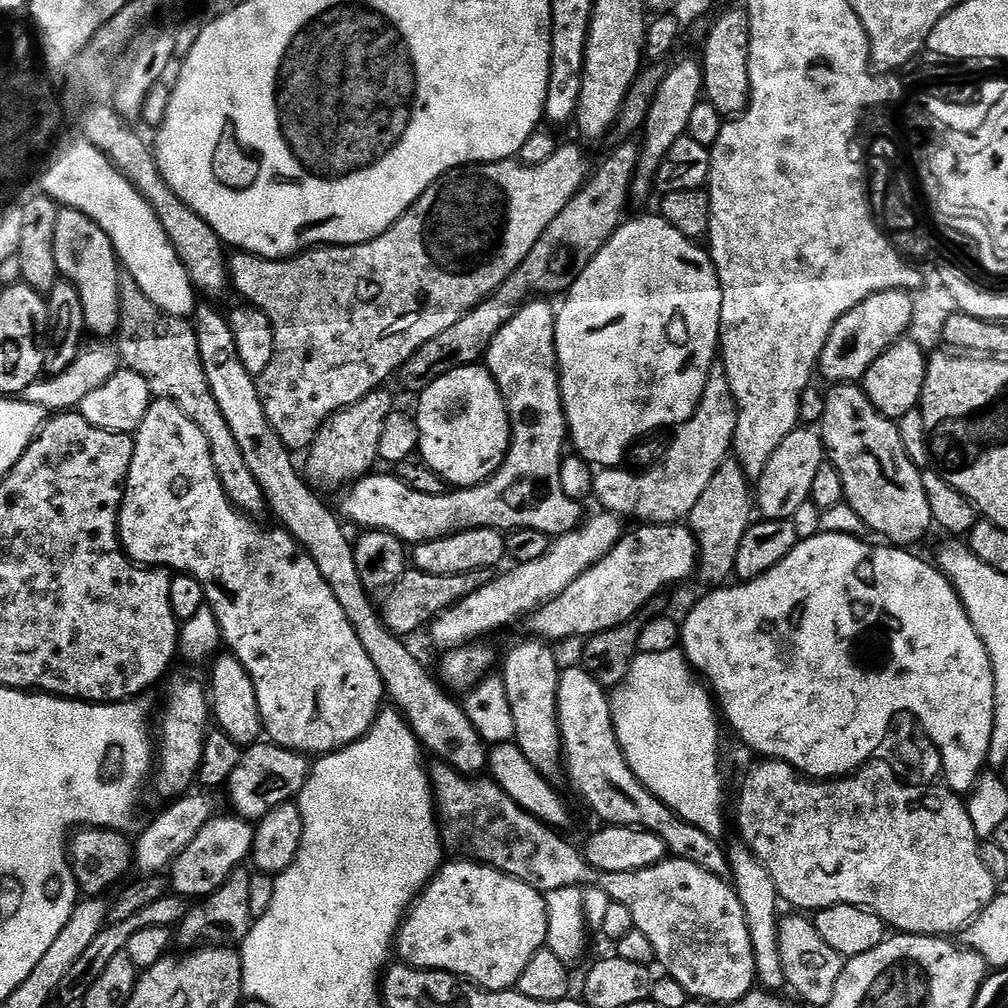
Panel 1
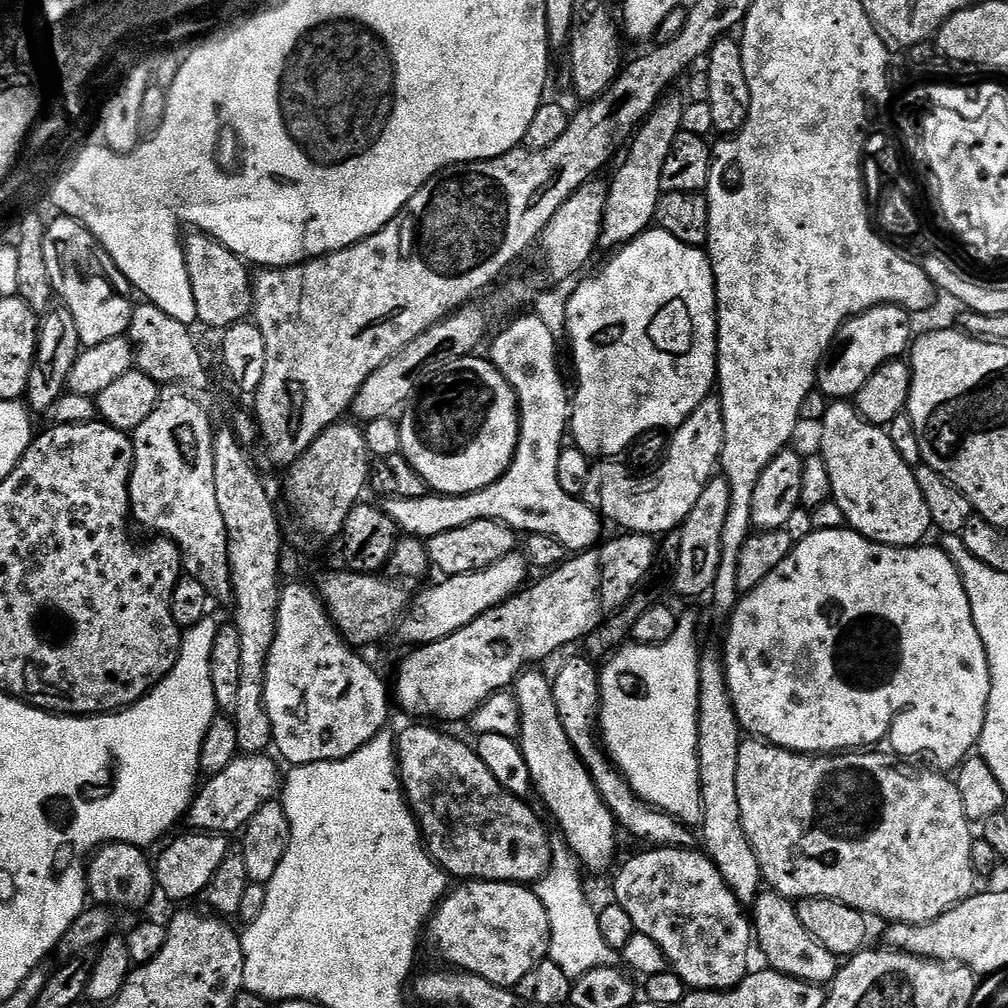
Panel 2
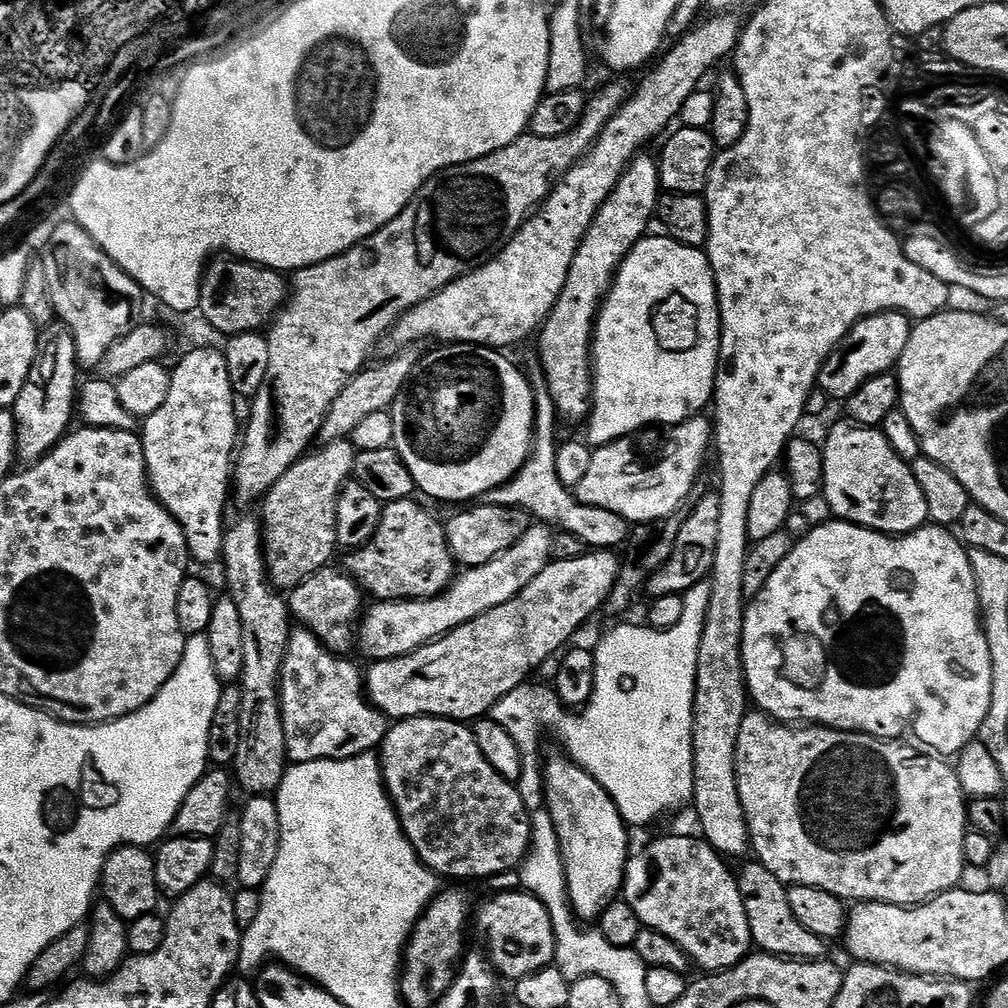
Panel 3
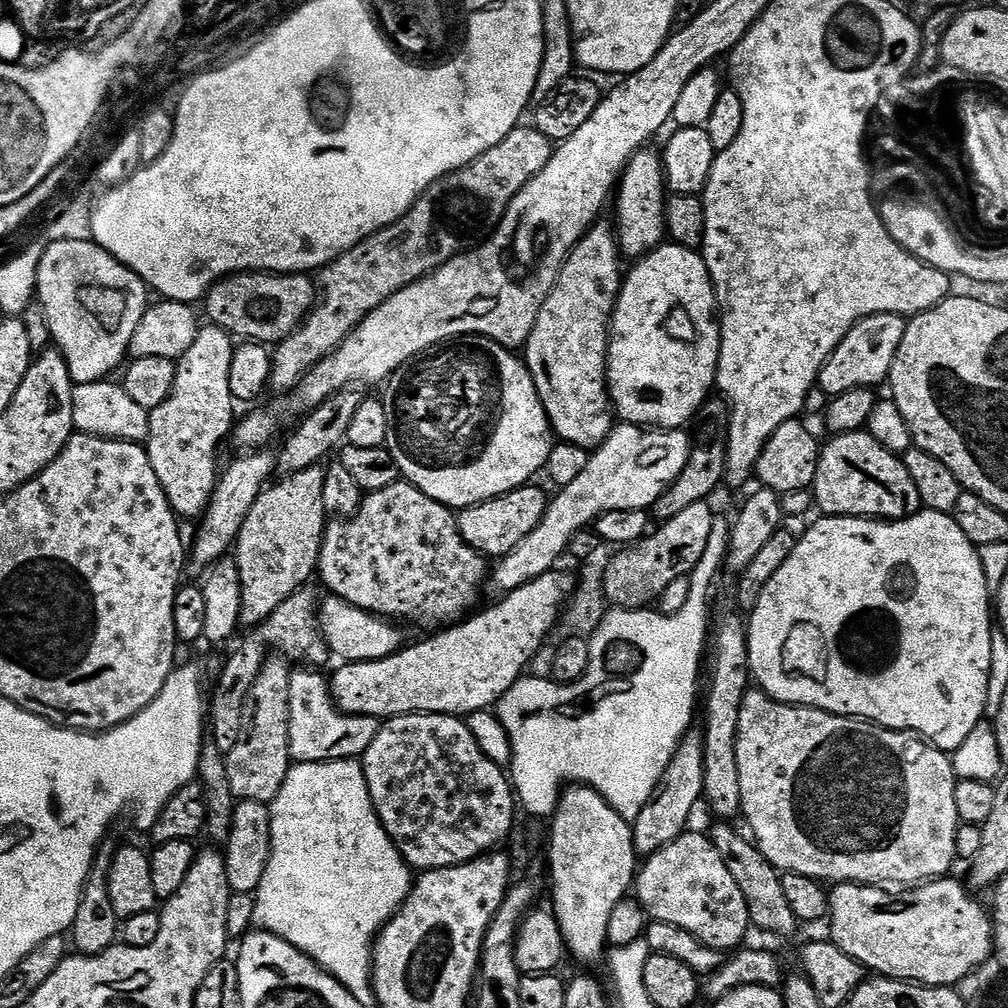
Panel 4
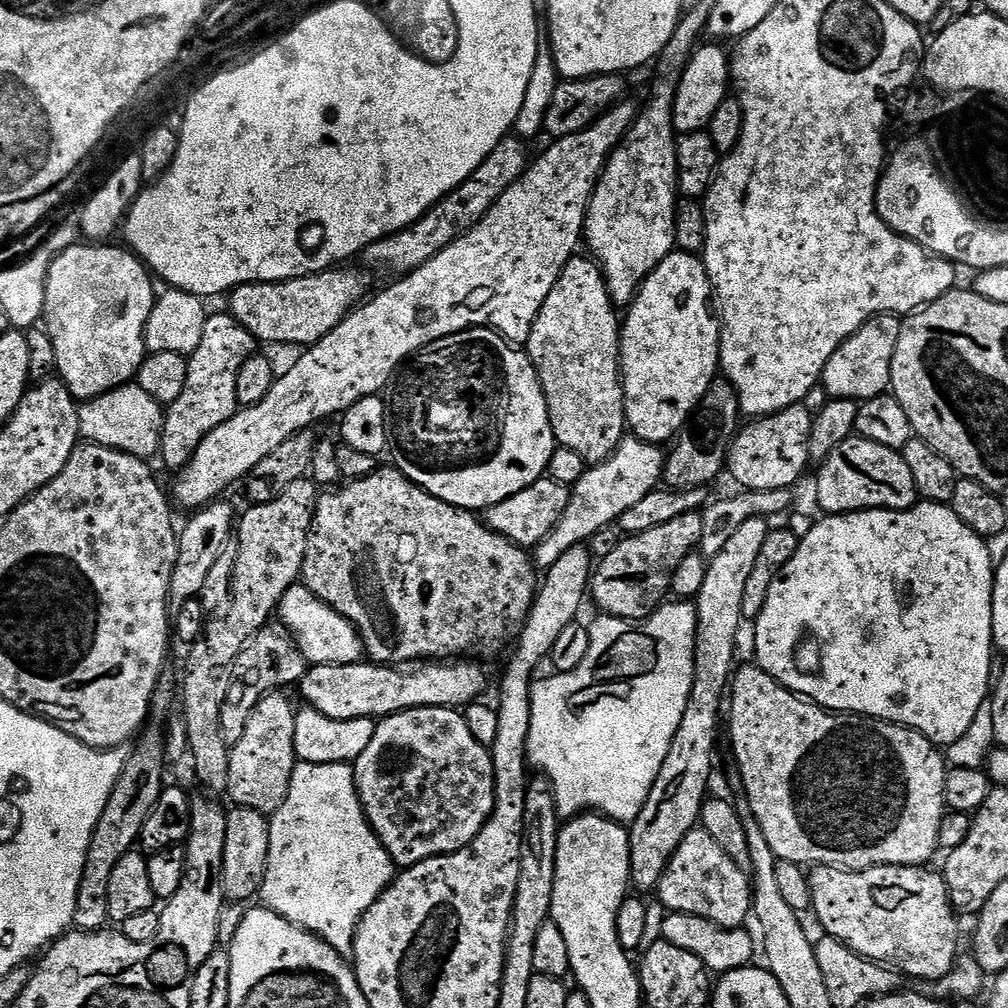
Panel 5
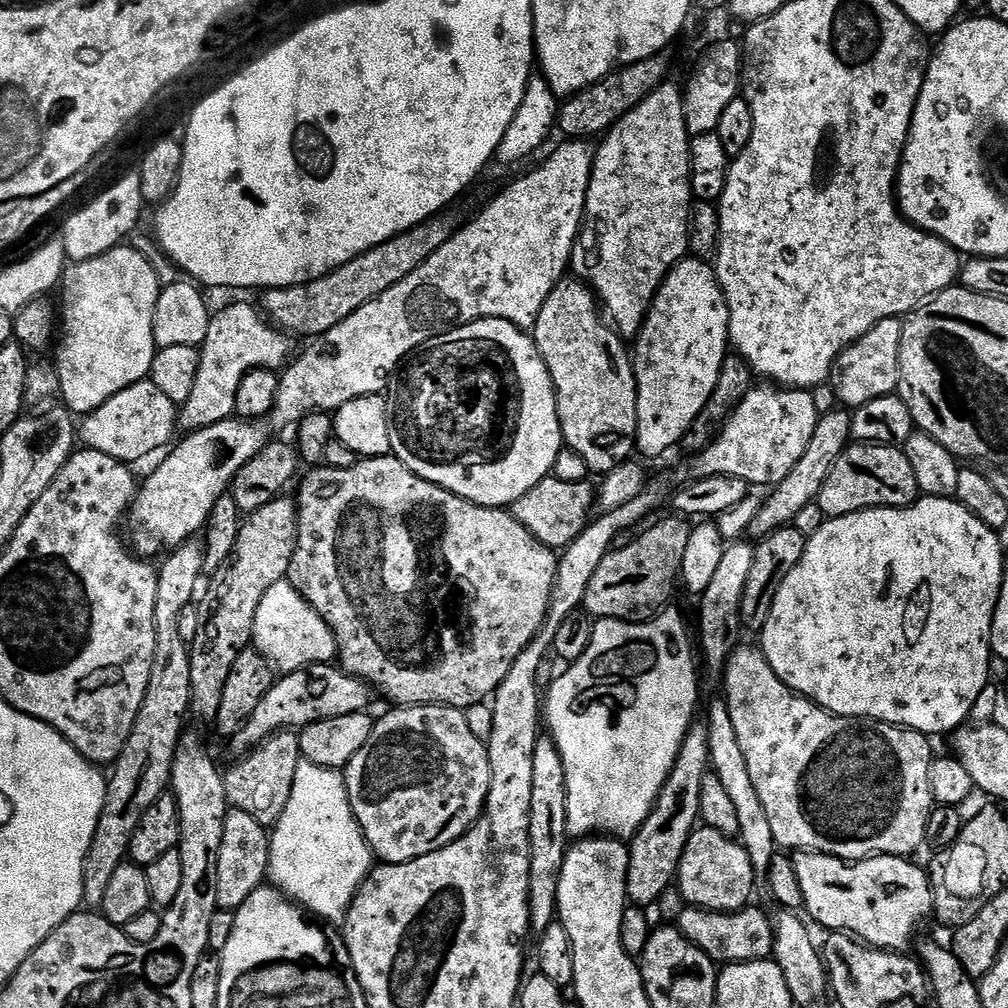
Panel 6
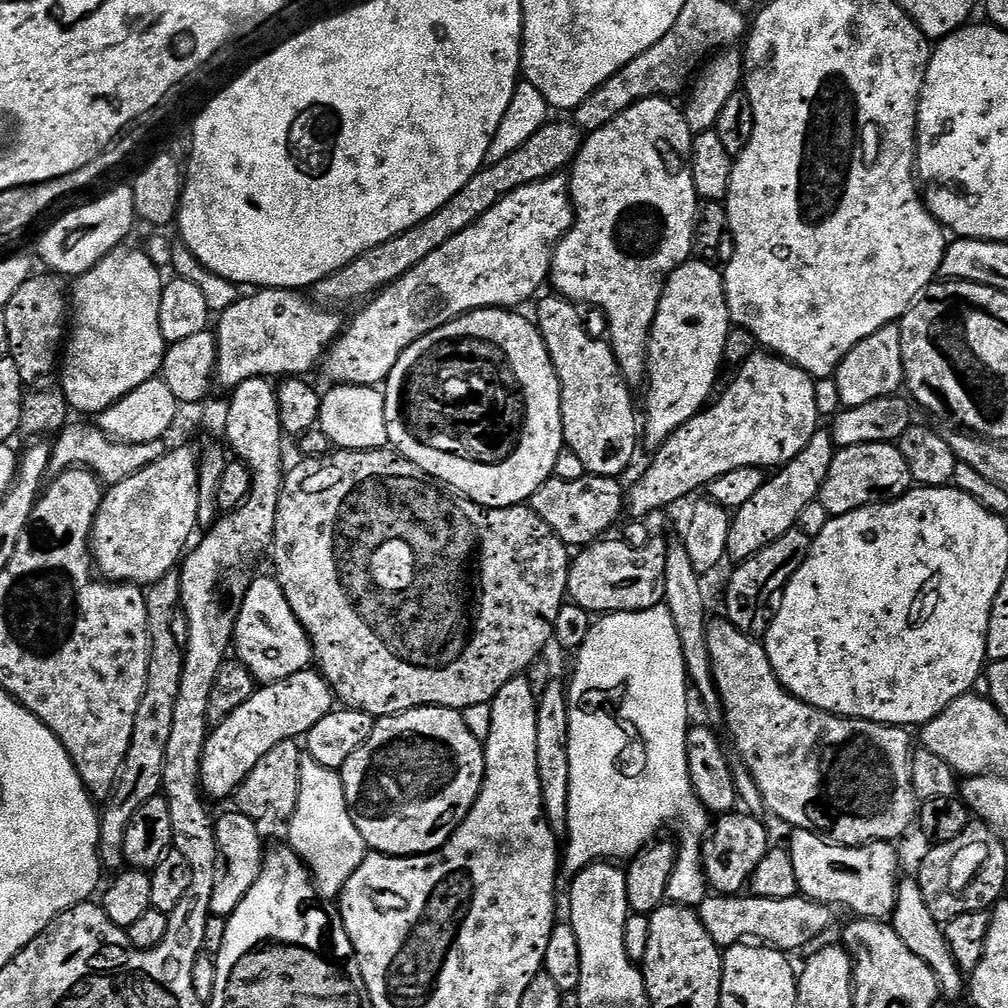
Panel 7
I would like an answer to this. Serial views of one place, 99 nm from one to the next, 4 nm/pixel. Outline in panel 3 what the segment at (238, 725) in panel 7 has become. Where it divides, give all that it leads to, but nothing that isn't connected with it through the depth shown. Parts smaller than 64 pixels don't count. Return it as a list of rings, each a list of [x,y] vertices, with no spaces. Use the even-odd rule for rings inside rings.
[[[588,550],[584,556],[568,561],[553,559],[542,574],[538,574],[526,590],[510,598],[510,602],[494,606],[494,610],[458,626],[447,636],[402,658],[369,663],[369,668],[366,668],[366,695],[372,707],[393,721],[408,720],[412,716],[441,716],[443,720],[475,722],[487,717],[503,696],[525,683],[531,672],[533,675],[539,670],[550,654],[561,651],[569,643],[571,635],[603,609],[620,576],[622,560],[616,555],[612,550]]]

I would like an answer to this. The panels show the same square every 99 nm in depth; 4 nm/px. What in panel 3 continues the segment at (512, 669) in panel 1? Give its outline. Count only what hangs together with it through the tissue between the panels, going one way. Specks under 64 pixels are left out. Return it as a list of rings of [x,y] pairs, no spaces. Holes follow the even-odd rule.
[[[567,755],[552,756],[542,764],[544,804],[554,818],[554,826],[564,855],[568,902],[577,921],[599,921],[612,900],[624,887],[624,867],[628,864],[629,825],[624,823],[608,791],[585,768]]]

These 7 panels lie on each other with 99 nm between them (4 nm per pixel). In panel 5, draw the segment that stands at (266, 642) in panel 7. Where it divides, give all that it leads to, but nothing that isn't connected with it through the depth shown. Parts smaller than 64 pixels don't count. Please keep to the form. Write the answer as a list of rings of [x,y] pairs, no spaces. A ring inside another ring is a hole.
[[[298,582],[282,598],[278,620],[287,628],[309,665],[359,664],[365,659],[364,643],[354,625],[313,594],[307,586]]]

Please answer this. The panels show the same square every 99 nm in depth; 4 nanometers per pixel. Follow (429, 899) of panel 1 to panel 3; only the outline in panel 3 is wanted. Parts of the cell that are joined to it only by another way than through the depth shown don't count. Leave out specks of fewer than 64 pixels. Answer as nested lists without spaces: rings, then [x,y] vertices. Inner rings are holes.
[[[515,890],[516,892],[504,892],[493,900],[488,900],[480,908],[480,913],[475,913],[474,924],[480,927],[480,936],[484,939],[483,951],[492,962],[492,967],[505,981],[515,982],[526,978],[526,974],[534,974],[538,970],[549,967],[555,961],[556,947],[554,946],[554,926],[550,926],[550,914],[538,898],[534,898],[529,892]]]

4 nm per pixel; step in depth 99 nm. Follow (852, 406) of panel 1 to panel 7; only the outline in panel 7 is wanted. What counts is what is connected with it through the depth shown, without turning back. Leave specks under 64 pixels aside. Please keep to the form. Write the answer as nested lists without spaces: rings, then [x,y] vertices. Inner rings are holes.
[[[859,444],[837,451],[818,499],[826,506],[829,517],[834,517],[871,504],[887,504],[905,496],[913,486],[910,466],[906,466],[906,458],[902,458],[896,444]]]

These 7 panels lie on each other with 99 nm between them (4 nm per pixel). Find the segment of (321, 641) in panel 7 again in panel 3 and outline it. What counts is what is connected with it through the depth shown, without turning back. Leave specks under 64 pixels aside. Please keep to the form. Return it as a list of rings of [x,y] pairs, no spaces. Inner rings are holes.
[[[415,499],[384,504],[380,525],[366,547],[352,550],[342,567],[369,597],[382,600],[425,600],[452,585],[458,565],[448,549],[445,525],[440,524]],[[372,595],[372,596],[371,596]]]

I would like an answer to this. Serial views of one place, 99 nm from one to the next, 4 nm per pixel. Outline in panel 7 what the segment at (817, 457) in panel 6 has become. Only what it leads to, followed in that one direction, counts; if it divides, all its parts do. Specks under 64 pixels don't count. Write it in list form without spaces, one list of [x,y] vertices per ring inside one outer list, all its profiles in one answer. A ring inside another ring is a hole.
[[[817,430],[808,445],[773,475],[777,475],[773,480],[772,477],[765,479],[762,490],[758,490],[758,494],[754,494],[754,498],[750,498],[746,506],[735,509],[729,526],[727,555],[736,562],[749,560],[767,544],[797,527],[802,510],[806,510],[806,506],[810,506],[810,502],[819,497],[822,482],[826,482],[826,474],[830,474],[830,462],[834,462],[837,451],[831,431]]]

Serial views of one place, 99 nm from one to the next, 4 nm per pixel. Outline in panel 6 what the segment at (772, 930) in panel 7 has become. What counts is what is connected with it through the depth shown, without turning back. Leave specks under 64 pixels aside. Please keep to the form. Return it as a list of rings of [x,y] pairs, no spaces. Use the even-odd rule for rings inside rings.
[[[749,906],[738,912],[711,912],[705,908],[681,907],[678,927],[694,946],[704,951],[713,962],[754,962],[772,956],[772,922],[769,913]]]

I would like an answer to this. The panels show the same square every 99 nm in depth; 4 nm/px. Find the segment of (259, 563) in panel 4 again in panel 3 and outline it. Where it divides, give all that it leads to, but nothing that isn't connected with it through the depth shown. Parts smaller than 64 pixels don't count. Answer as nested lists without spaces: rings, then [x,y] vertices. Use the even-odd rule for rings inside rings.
[[[351,439],[335,440],[329,444],[321,443],[320,449],[309,451],[301,456],[298,463],[290,466],[278,482],[263,497],[264,516],[262,515],[262,539],[264,541],[264,567],[272,587],[277,590],[291,590],[298,587],[310,574],[329,567],[332,555],[338,552],[336,542],[336,500],[342,486],[353,479],[353,468],[357,455]]]

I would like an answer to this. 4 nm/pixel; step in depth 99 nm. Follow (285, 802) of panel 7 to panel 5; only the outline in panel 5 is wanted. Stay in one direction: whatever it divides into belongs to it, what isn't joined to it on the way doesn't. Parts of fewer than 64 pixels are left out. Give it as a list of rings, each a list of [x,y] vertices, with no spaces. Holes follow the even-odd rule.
[[[279,691],[262,698],[262,702],[254,706],[254,714],[250,714],[250,722],[246,722],[242,738],[238,738],[238,742],[230,748],[227,799],[232,799],[231,803],[235,807],[258,810],[269,818],[280,809],[282,802],[286,802],[290,778],[298,763],[294,750],[297,709],[292,708],[291,702],[284,695],[283,691]]]

